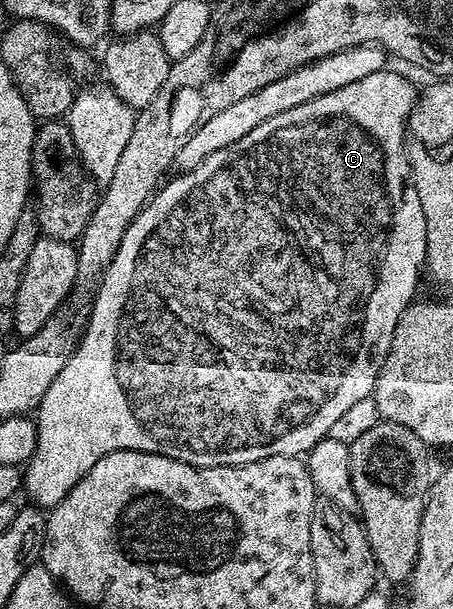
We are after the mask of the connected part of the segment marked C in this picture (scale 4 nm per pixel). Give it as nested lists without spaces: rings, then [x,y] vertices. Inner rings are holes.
[[[384,68],[378,73],[364,75],[364,79],[356,79],[356,83],[348,83],[348,87],[328,91],[328,95],[320,95],[308,103],[300,103],[296,107],[292,107],[292,111],[272,115],[272,119],[260,123],[260,127],[252,127],[252,131],[248,131],[248,135],[244,135],[244,139],[240,139],[220,151],[212,151],[212,155],[208,155],[208,159],[201,161],[196,168],[179,172],[177,174],[179,177],[172,178],[173,176],[171,176],[157,190],[156,195],[150,198],[149,203],[138,212],[136,219],[128,227],[112,263],[97,282],[96,292],[93,294],[92,304],[88,309],[90,322],[86,325],[86,333],[84,329],[78,346],[74,348],[74,354],[68,359],[64,371],[60,371],[60,375],[56,375],[56,379],[52,379],[52,387],[48,387],[48,391],[44,391],[44,399],[38,404],[36,410],[37,447],[24,466],[24,493],[25,496],[28,495],[34,500],[31,502],[35,506],[46,511],[53,509],[64,499],[64,495],[68,495],[68,491],[72,491],[72,487],[76,487],[76,483],[80,483],[80,479],[84,479],[84,475],[88,475],[88,471],[92,471],[92,467],[96,467],[96,463],[100,463],[100,459],[104,459],[104,455],[121,449],[131,449],[141,453],[159,453],[189,465],[201,465],[204,469],[213,465],[243,465],[260,459],[268,459],[272,455],[281,453],[285,457],[306,455],[316,443],[320,443],[330,436],[332,423],[336,423],[336,419],[340,419],[340,415],[344,415],[344,411],[348,411],[348,407],[353,407],[356,403],[360,403],[360,399],[373,394],[374,384],[380,375],[380,367],[392,347],[392,335],[396,331],[396,323],[400,319],[400,315],[404,315],[406,308],[415,300],[414,292],[418,289],[418,268],[426,265],[424,207],[420,207],[420,195],[416,195],[408,156],[408,122],[410,113],[414,110],[416,88],[414,89],[413,83],[408,78],[390,72],[389,68]]]

